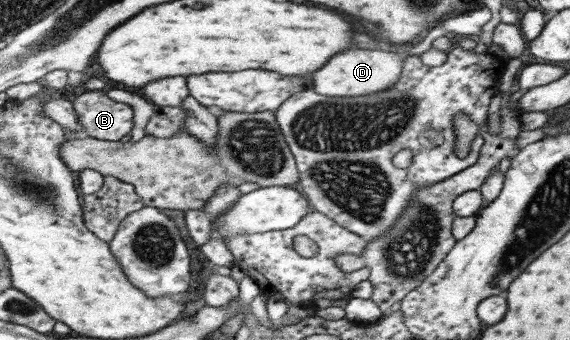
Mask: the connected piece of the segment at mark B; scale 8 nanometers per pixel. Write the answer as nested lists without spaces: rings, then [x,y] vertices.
[[[105,89],[85,91],[74,99],[84,136],[94,142],[119,141],[130,135],[132,109],[112,100]]]

